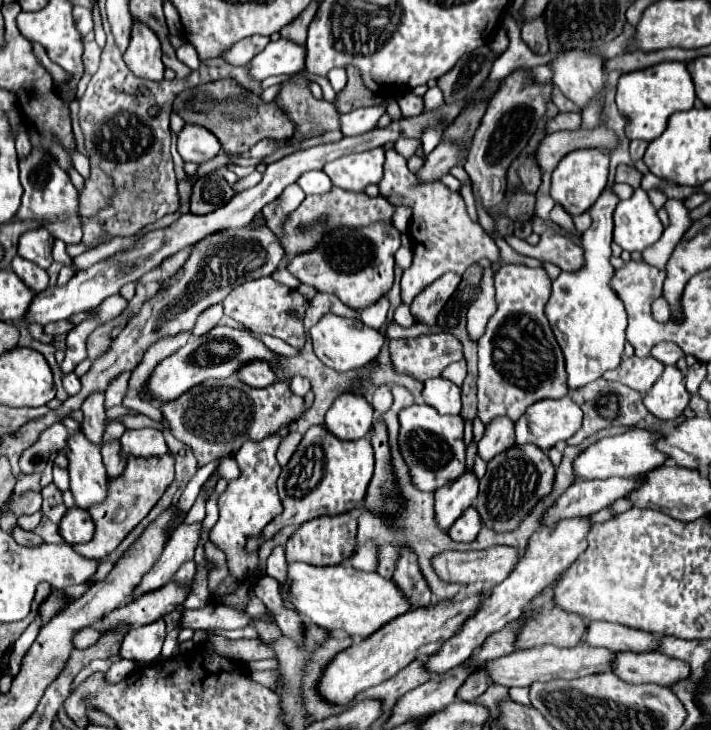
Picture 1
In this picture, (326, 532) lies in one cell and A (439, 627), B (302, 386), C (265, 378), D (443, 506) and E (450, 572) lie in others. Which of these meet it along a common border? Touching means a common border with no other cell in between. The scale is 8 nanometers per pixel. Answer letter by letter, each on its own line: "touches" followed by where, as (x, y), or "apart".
A: apart
B: apart
C: apart
D: apart
E: apart

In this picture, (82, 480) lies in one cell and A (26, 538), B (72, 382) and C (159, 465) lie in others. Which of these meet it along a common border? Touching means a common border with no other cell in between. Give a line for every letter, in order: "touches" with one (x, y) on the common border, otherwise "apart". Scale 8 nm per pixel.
A: apart
B: apart
C: touches (102, 499)

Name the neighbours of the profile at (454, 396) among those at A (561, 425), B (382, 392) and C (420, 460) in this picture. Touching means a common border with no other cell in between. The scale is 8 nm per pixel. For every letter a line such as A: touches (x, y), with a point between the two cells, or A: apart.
A: apart
B: apart
C: touches (438, 410)

